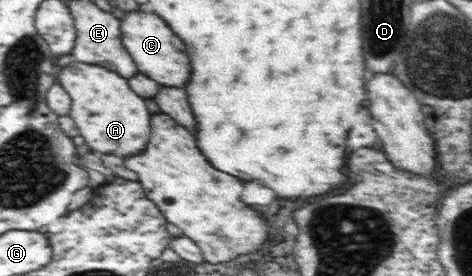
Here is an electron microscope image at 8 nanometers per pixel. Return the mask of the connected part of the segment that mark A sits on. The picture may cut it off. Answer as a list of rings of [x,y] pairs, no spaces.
[[[72,60],[62,67],[56,81],[70,95],[69,115],[89,150],[96,153],[120,155],[122,158],[139,153],[146,145],[151,131],[151,113],[144,98],[136,94],[127,78],[103,66]]]

